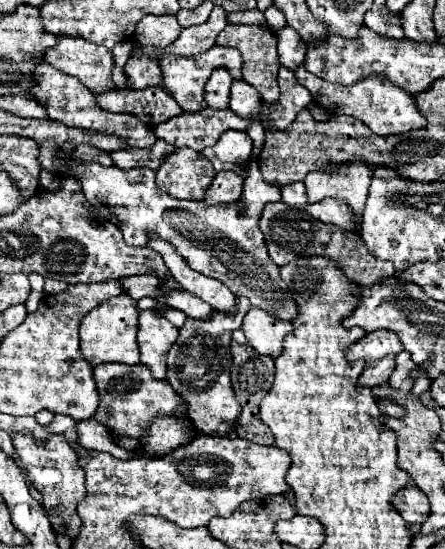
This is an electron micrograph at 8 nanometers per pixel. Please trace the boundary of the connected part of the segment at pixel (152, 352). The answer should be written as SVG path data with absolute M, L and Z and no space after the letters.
M152 310L140 312L138 344L142 354L142 364L154 374L154 378L164 380L166 376L166 354L178 338L178 328Z

